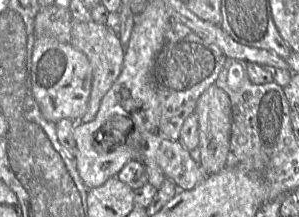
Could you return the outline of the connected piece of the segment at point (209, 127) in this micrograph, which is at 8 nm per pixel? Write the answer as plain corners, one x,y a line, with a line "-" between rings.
212,84
199,96
197,103
196,103
194,113
197,116
198,124
199,124
199,144
196,149
198,149
200,151
200,161
197,161
195,158
193,158
193,159
197,163
199,163
208,174
217,173
227,166
227,159
228,159
229,152
230,152
230,134
231,134
231,125
232,125
232,111
231,111
230,98
228,96
228,94
223,89
219,88
215,84

